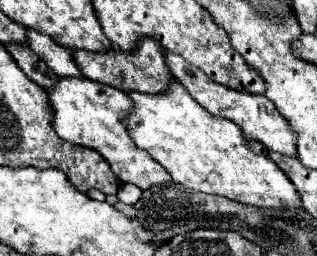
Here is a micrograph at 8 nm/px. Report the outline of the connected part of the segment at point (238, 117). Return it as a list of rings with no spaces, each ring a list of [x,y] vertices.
[[[166,52],[166,64],[170,68],[170,72],[176,76],[176,80],[188,90],[188,94],[200,104],[204,106],[210,114],[218,116],[218,118],[226,118],[234,124],[238,124],[242,128],[242,132],[246,134],[248,140],[256,140],[262,142],[266,148],[280,152],[284,156],[296,156],[296,140],[294,140],[294,130],[290,128],[290,124],[284,120],[284,116],[276,110],[274,102],[268,100],[262,94],[246,94],[246,92],[236,92],[232,88],[220,86],[214,80],[210,80],[204,72],[200,72],[200,68],[188,64],[182,56]]]

